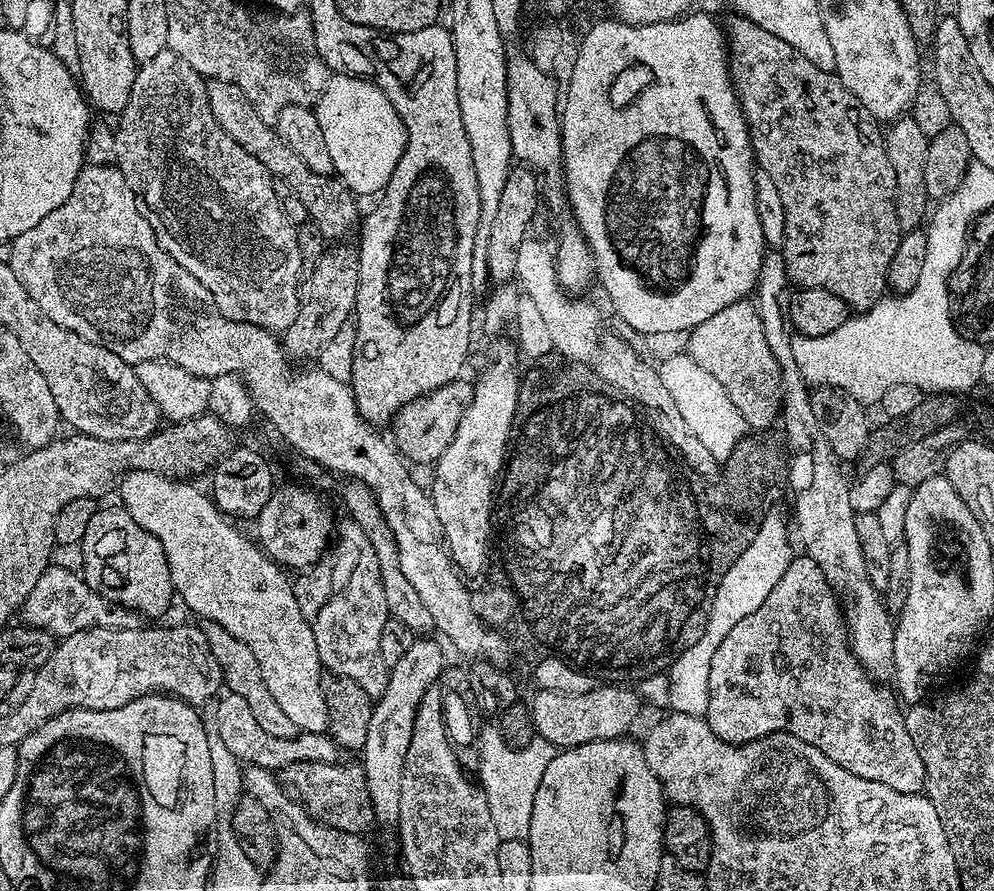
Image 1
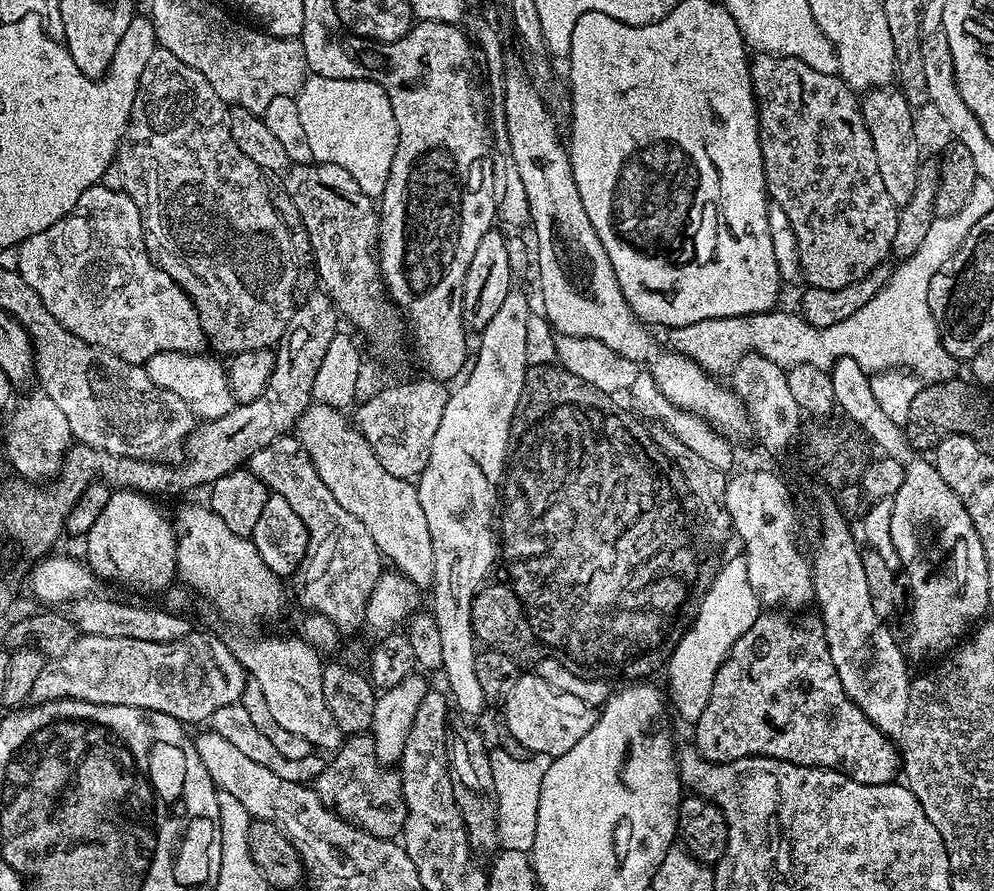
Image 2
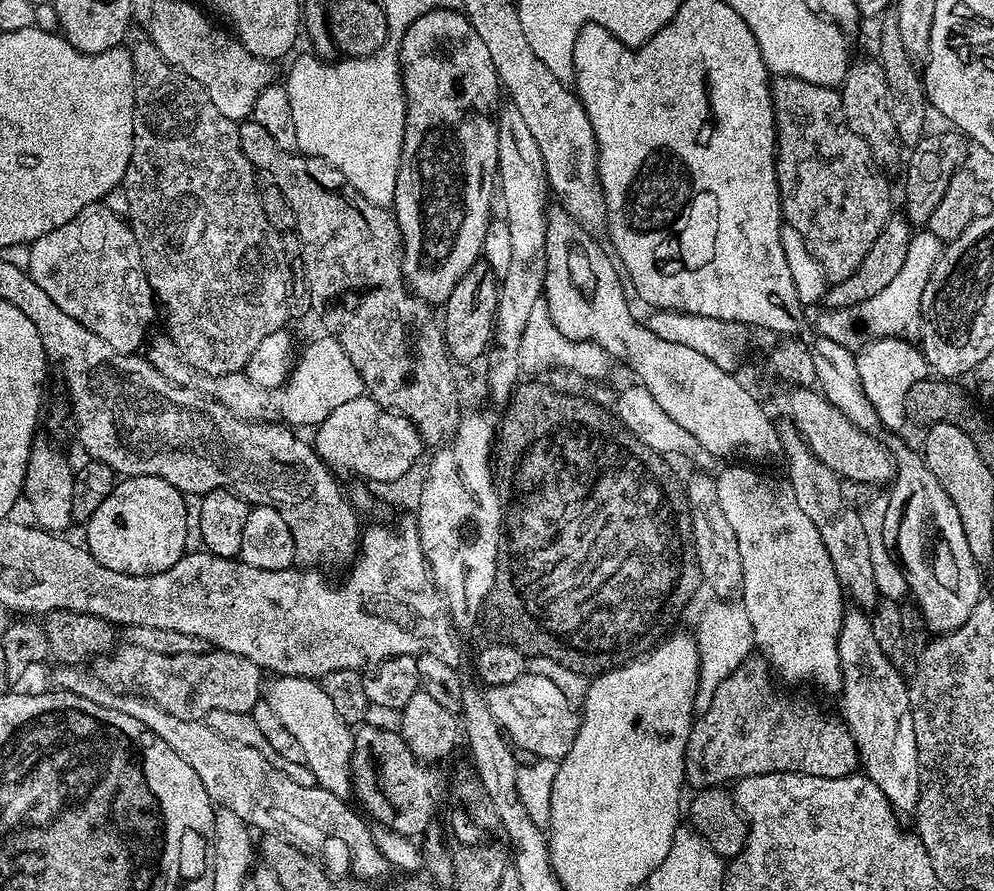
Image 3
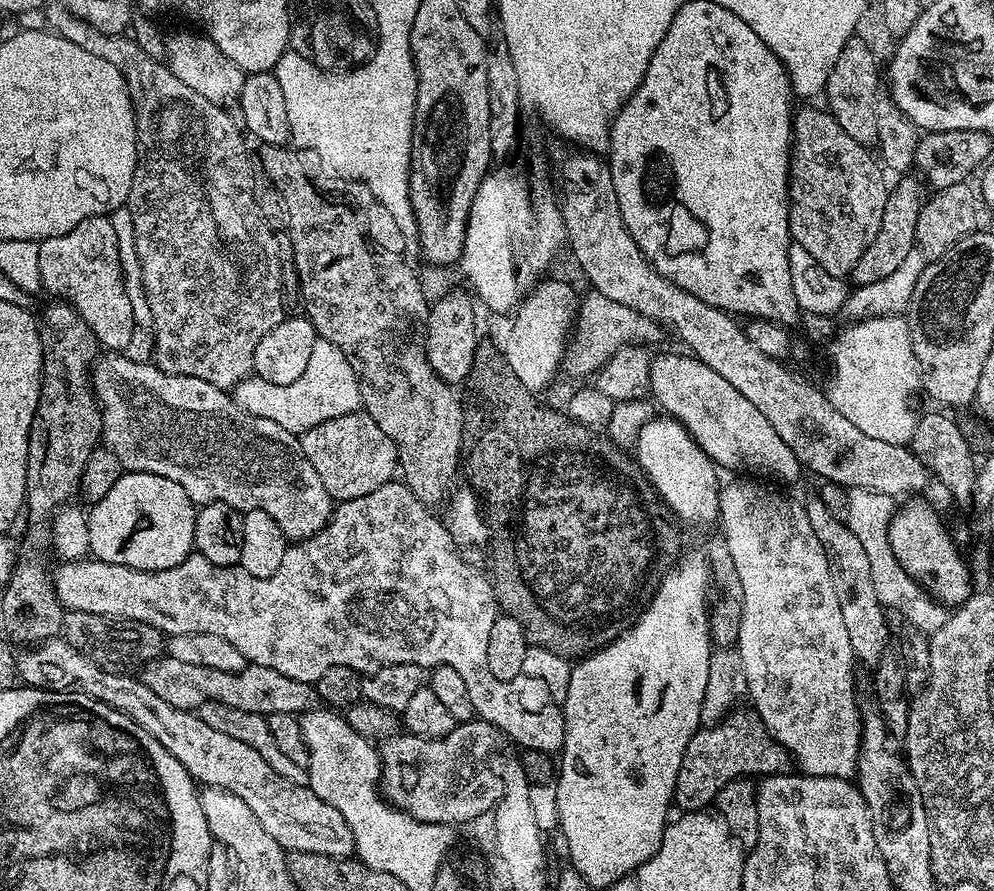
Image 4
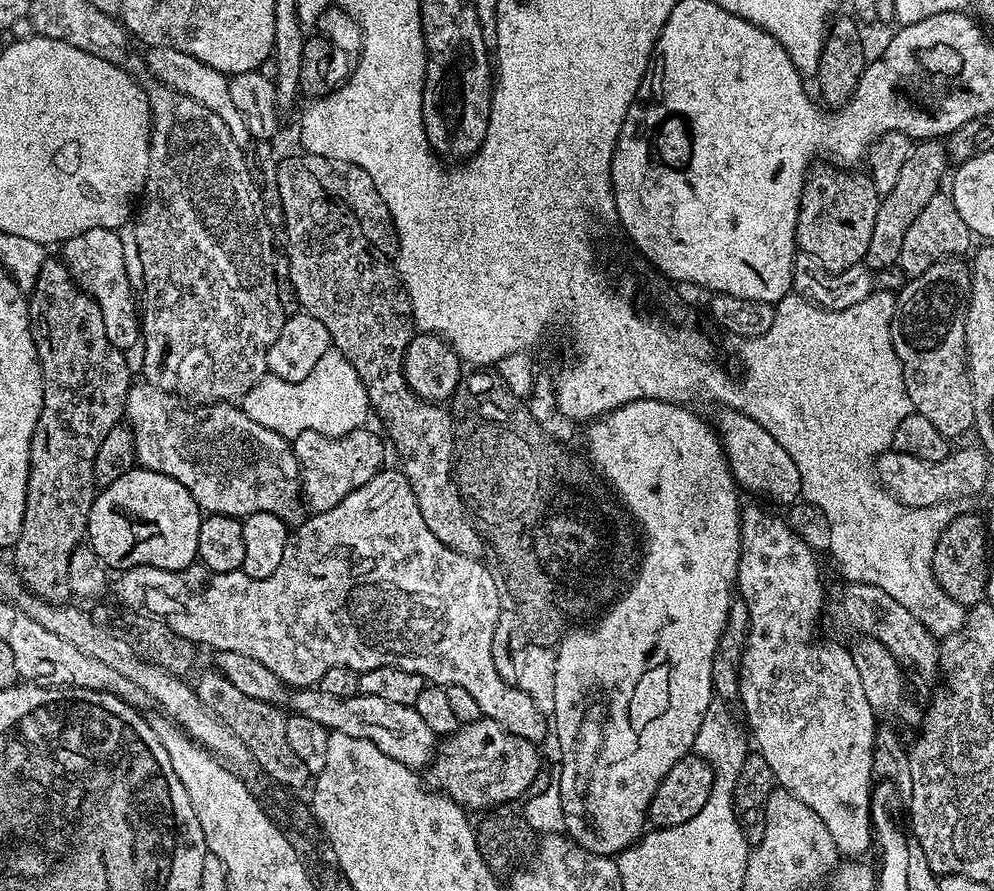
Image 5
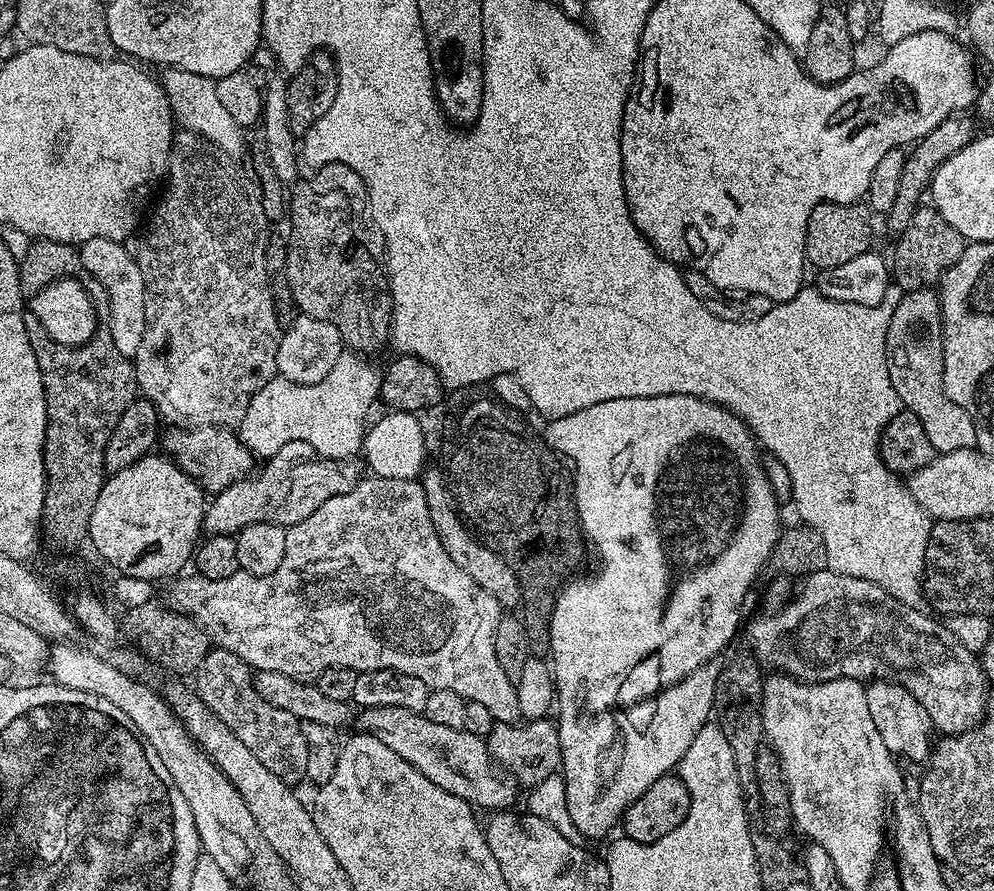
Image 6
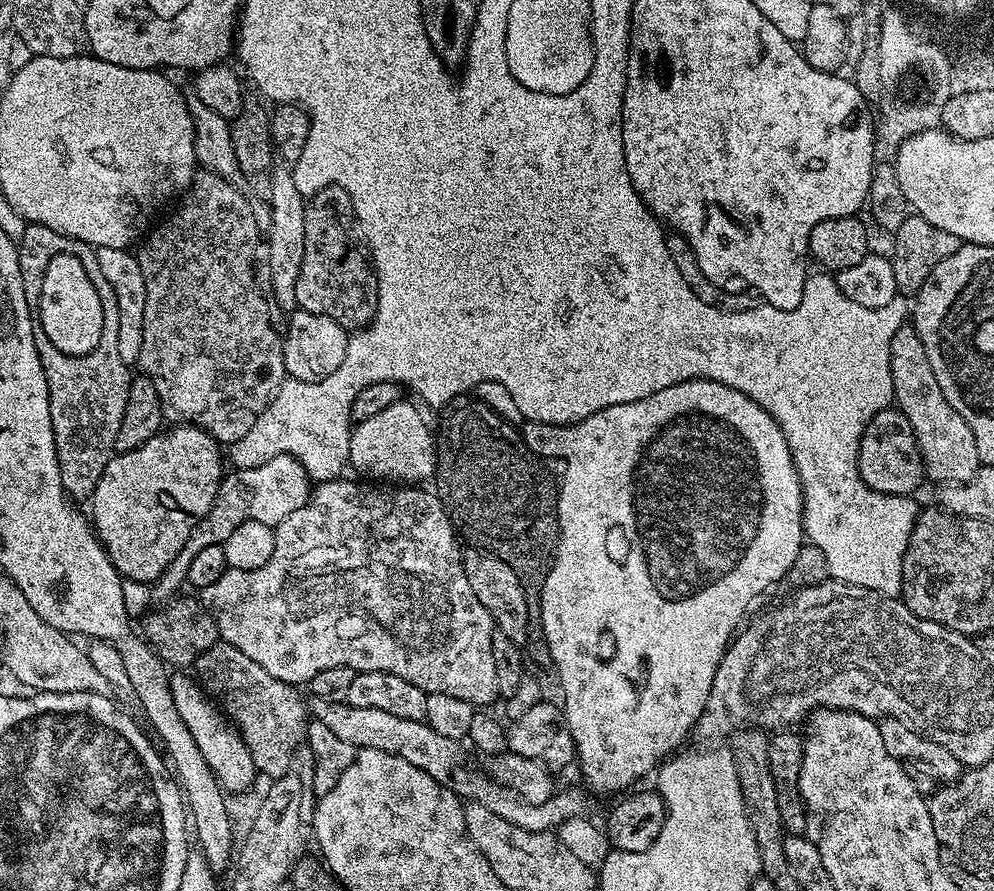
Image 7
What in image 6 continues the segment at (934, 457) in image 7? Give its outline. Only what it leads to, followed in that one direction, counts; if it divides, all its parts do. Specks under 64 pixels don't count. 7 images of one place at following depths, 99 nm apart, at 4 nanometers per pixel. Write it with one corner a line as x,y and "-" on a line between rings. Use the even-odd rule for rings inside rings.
931,287
904,293
890,318
884,353
886,366
890,370
890,382
901,405
913,412
918,422
922,422
922,430
926,430
926,438
930,438
930,446
934,446
936,453
976,448
974,422
970,414
950,402
944,394
940,298

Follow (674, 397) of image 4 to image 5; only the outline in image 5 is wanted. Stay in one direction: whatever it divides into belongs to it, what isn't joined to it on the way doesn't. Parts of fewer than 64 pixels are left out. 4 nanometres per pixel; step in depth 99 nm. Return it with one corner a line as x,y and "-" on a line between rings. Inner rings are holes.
724,410
718,423
720,443
728,457
728,465
741,489
749,488
756,496
765,496
776,504
791,506
801,499
800,475
798,466
794,466
794,458
786,454
783,446
777,442
754,418
741,412

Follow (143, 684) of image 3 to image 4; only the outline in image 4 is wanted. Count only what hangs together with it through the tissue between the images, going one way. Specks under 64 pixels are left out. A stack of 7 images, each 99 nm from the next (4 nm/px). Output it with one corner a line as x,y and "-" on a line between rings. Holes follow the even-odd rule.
167,654
158,660
145,664
138,679
158,698
170,702
175,708
198,710
211,700
226,702
240,710
258,712
269,716
272,712
278,714
303,714
317,707
318,697
313,685
298,682
294,678
286,678
286,674
278,674
278,670
270,670
270,666
248,664
241,672
226,670
210,670
210,666
193,666
187,662
178,662
178,658
170,658

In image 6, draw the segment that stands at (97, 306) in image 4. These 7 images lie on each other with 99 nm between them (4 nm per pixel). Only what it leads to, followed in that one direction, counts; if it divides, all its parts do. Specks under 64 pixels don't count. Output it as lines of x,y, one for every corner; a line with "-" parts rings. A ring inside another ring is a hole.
90,238
86,243
79,245
80,261
82,266
102,286
106,286
106,294
110,298
110,314
112,315
106,323
110,326
110,334
114,338
114,346
118,354
134,358
138,354
138,346
142,346
142,334
146,334
146,286
142,278
140,264
131,251
124,249
125,245
119,240
110,238

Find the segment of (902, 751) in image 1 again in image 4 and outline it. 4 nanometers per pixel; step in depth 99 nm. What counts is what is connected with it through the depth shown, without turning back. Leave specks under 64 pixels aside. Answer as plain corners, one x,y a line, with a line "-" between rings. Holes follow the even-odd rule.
733,711
723,722
701,727
690,738
676,779
674,804
677,809
680,807
681,813
691,814
707,809
715,801
718,790
731,780
779,776
789,771
788,753
769,736
755,711
747,711

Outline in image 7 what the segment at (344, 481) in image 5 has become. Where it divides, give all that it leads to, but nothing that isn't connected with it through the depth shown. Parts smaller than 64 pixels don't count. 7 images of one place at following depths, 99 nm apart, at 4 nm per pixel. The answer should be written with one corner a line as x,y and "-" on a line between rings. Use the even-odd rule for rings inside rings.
275,456
270,462
262,462
257,468
238,468
228,473
220,481
220,489
216,492
210,510
190,530
190,538
186,538
186,546
178,550
178,558
166,566
166,570
154,582
154,596
160,602
175,597
180,587
185,587
190,562
206,546
223,544
242,522
266,522
273,526
281,524
294,510
308,503
310,495
310,477
308,471
293,456

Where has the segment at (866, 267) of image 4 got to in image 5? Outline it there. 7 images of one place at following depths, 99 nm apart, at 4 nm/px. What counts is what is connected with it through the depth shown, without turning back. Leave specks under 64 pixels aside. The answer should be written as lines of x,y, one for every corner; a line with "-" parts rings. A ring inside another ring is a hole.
939,139
913,143
910,158
906,158
894,190
890,190
890,194
881,199
878,218
874,218
874,234
870,234
870,246
866,246
866,254
862,261
872,271
879,272
899,263
902,238
906,238
906,230
910,230
914,218
918,218
922,206
926,206
926,202
930,202
930,198
934,198
934,194
941,191
940,175
947,164
950,164
950,155
947,147

